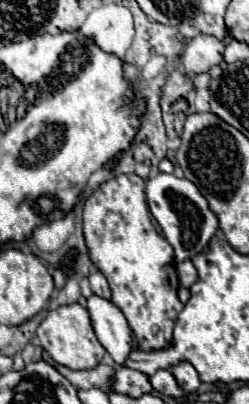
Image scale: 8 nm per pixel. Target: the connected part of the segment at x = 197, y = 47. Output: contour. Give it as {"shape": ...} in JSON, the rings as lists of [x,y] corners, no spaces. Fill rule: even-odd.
{"shape":[[[198,34],[196,38],[188,40],[180,58],[182,58],[182,64],[184,64],[186,76],[192,78],[192,76],[204,74],[212,66],[220,64],[222,54],[224,54],[224,44],[218,38]]]}

